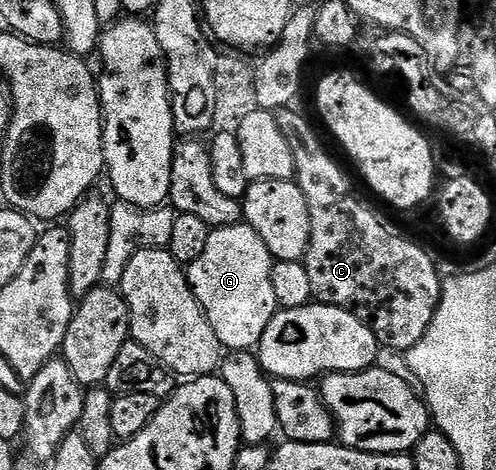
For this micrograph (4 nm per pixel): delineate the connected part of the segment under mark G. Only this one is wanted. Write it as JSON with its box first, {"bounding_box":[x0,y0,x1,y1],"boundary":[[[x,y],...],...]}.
{"bounding_box":[187,223,278,350],"boundary":[[[241,223],[213,229],[202,255],[187,266],[194,299],[198,299],[210,327],[214,327],[214,335],[218,335],[218,343],[225,350],[255,350],[266,327],[270,327],[270,319],[278,312],[274,283],[270,280],[273,264],[274,259],[258,231]]]}

